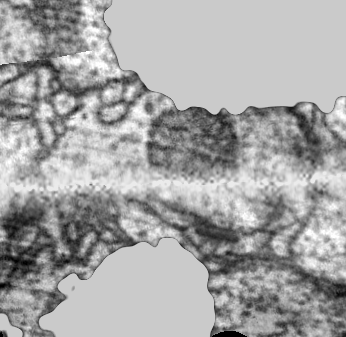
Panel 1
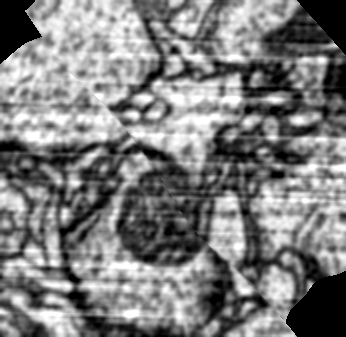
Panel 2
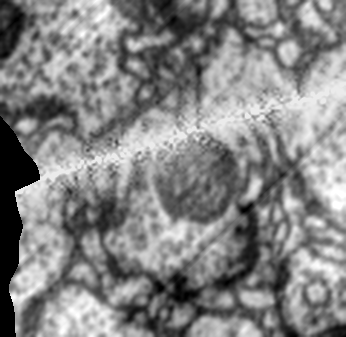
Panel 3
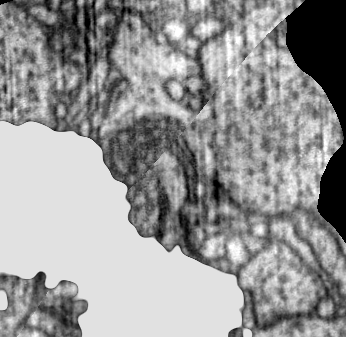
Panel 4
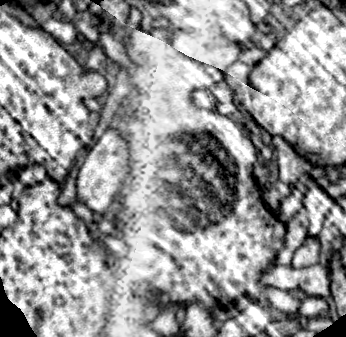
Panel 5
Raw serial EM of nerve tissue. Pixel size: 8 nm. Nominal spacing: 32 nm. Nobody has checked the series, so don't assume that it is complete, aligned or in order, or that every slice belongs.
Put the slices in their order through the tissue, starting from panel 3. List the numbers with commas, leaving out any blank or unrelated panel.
3, 1, 2, 5, 4

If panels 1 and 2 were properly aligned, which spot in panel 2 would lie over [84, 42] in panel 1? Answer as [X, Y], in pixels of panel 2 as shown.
[136, 11]

